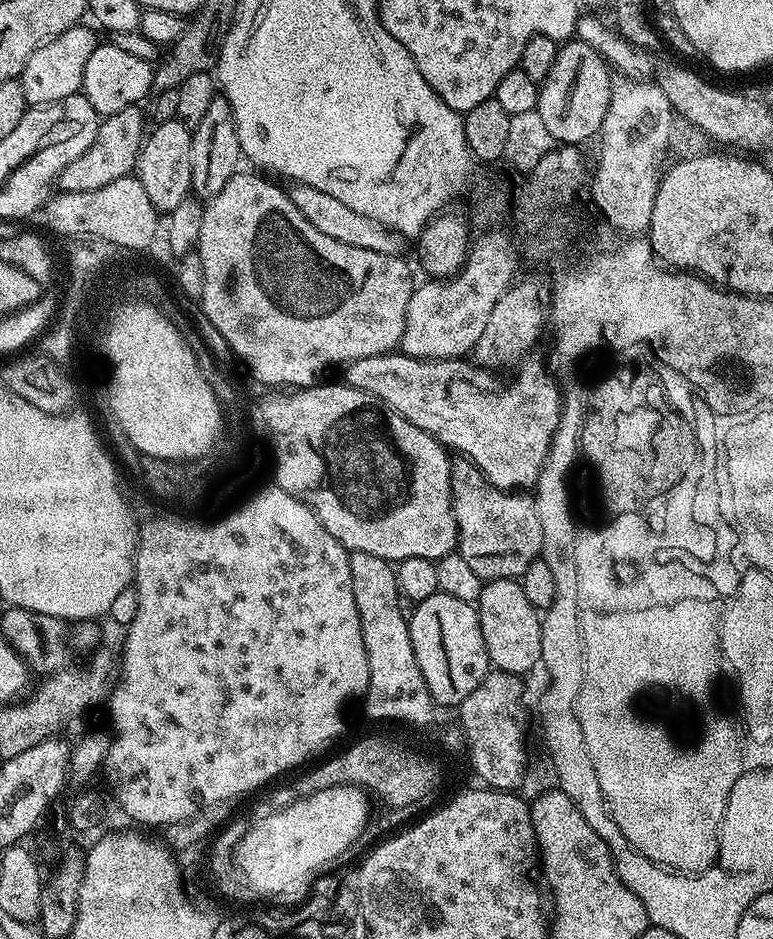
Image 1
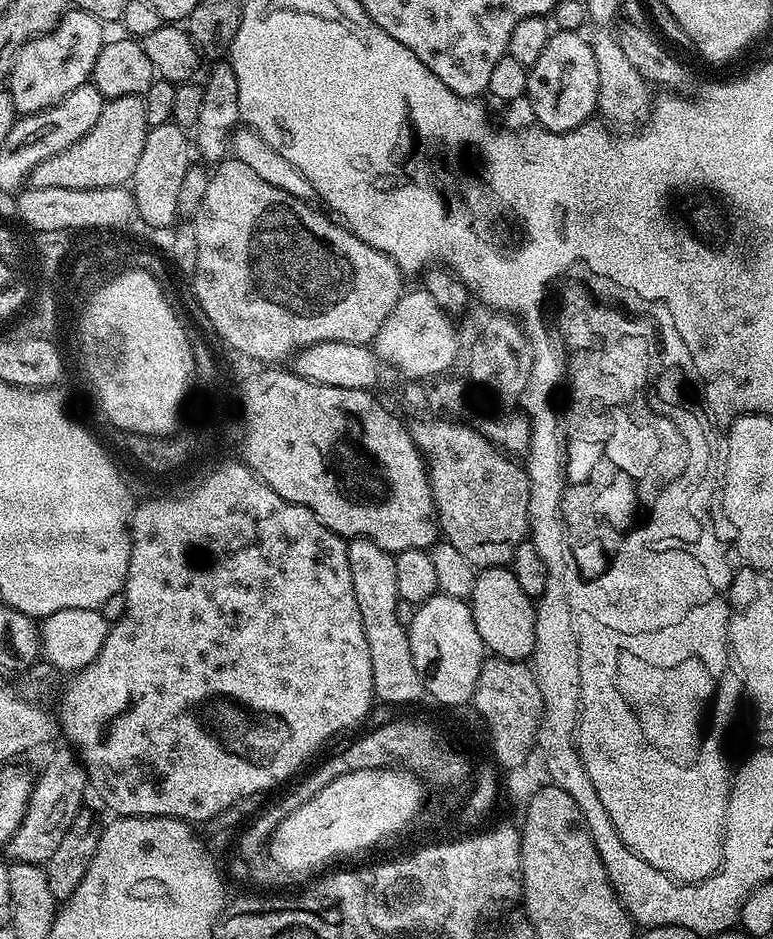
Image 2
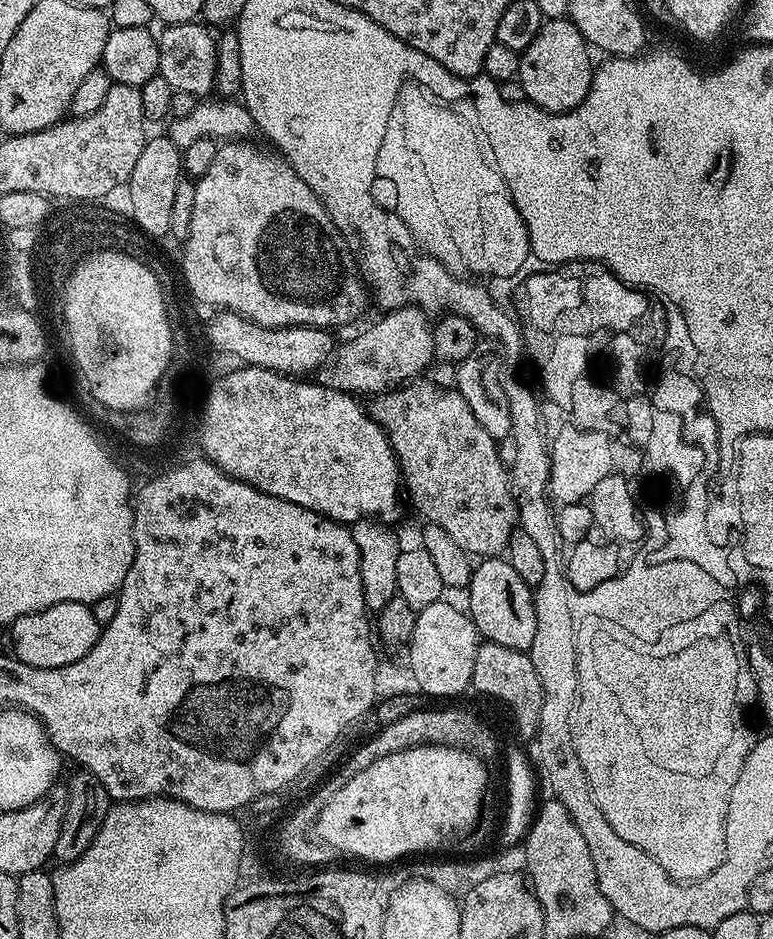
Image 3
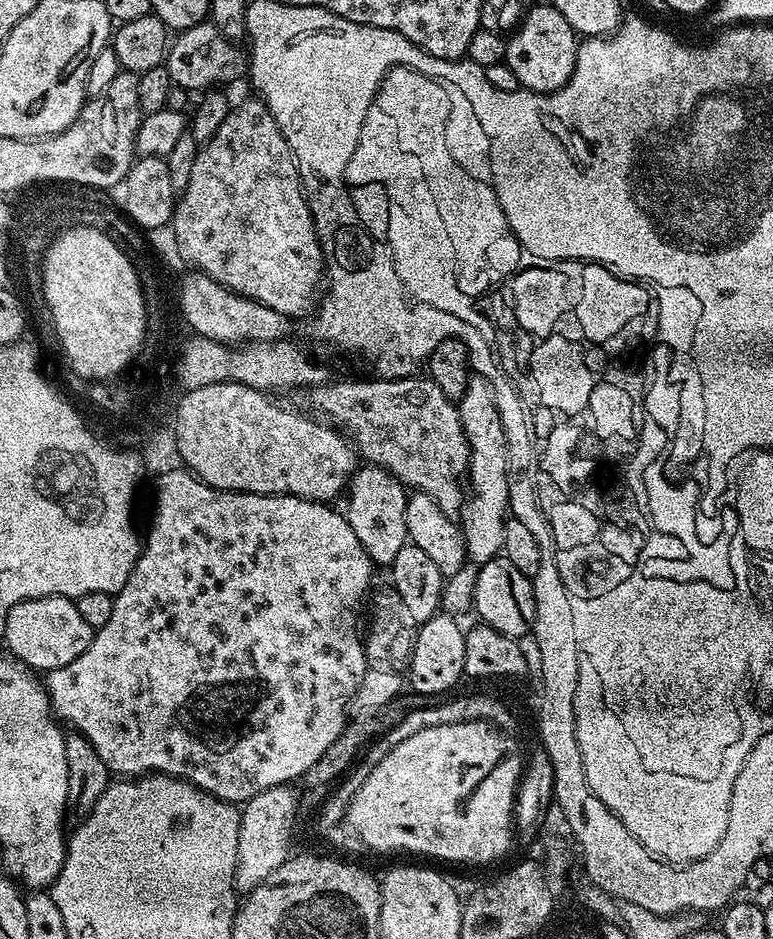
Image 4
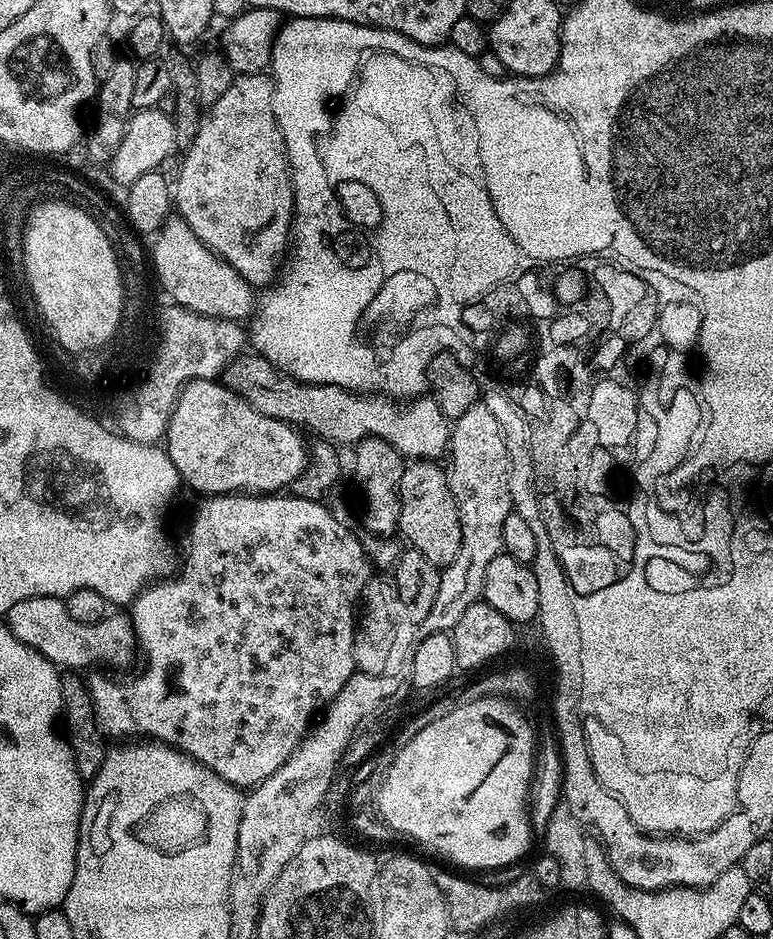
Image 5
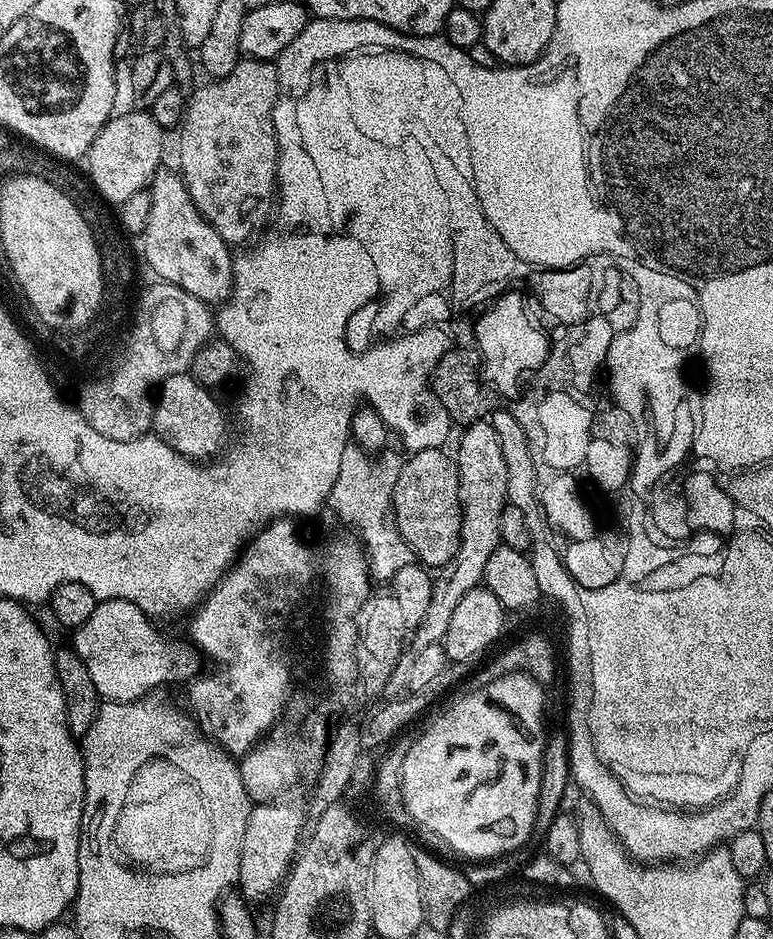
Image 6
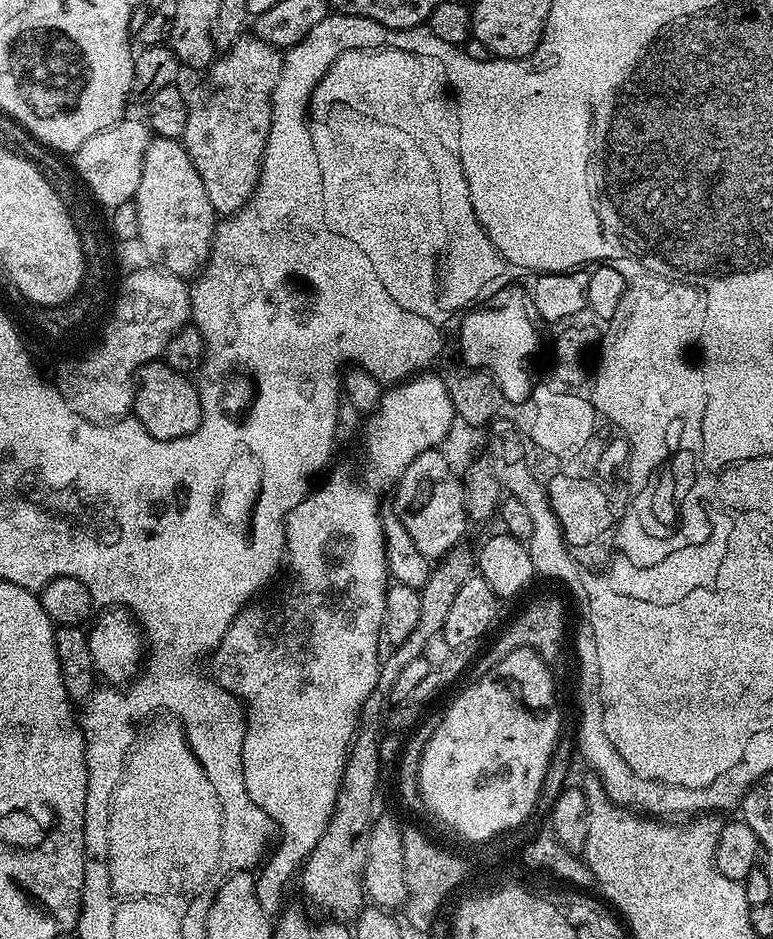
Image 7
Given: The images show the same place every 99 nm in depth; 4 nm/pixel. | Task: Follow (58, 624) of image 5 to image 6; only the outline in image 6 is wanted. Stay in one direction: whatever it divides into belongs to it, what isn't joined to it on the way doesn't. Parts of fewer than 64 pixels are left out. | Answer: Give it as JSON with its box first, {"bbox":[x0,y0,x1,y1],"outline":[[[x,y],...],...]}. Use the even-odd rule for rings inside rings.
{"bbox":[70,600,202,704],"outline":[[[102,600],[81,628],[71,633],[70,647],[86,662],[101,701],[125,704],[142,700],[163,684],[191,682],[201,675],[202,653],[195,644],[164,640],[153,621],[134,602]]]}

